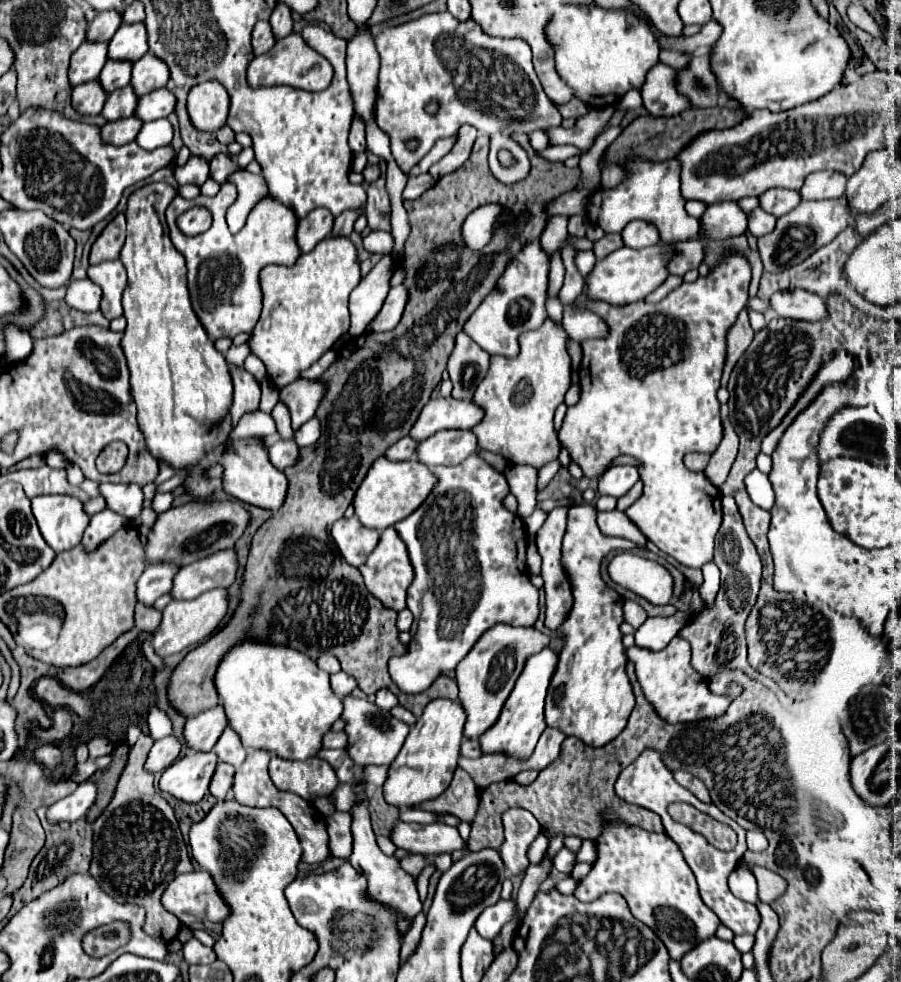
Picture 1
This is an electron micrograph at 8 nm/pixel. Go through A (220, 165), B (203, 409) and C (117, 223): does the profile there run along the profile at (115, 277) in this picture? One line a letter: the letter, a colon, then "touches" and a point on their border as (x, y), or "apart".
A: apart
B: touches (125, 285)
C: touches (104, 261)

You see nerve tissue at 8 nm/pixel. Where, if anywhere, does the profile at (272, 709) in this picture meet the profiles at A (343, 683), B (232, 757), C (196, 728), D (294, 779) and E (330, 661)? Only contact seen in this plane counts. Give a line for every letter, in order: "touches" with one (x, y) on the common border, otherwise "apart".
A: touches (333, 689)
B: touches (238, 738)
C: touches (225, 714)
D: touches (292, 760)
E: touches (321, 669)

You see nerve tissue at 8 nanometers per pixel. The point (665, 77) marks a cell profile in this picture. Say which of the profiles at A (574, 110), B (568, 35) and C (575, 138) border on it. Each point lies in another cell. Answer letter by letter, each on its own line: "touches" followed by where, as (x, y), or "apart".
A: apart
B: touches (647, 73)
C: apart

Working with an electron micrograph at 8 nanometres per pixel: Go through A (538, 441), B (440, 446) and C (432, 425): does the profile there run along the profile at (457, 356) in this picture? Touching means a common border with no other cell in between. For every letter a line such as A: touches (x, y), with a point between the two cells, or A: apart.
A: touches (482, 378)
B: apart
C: touches (461, 397)

